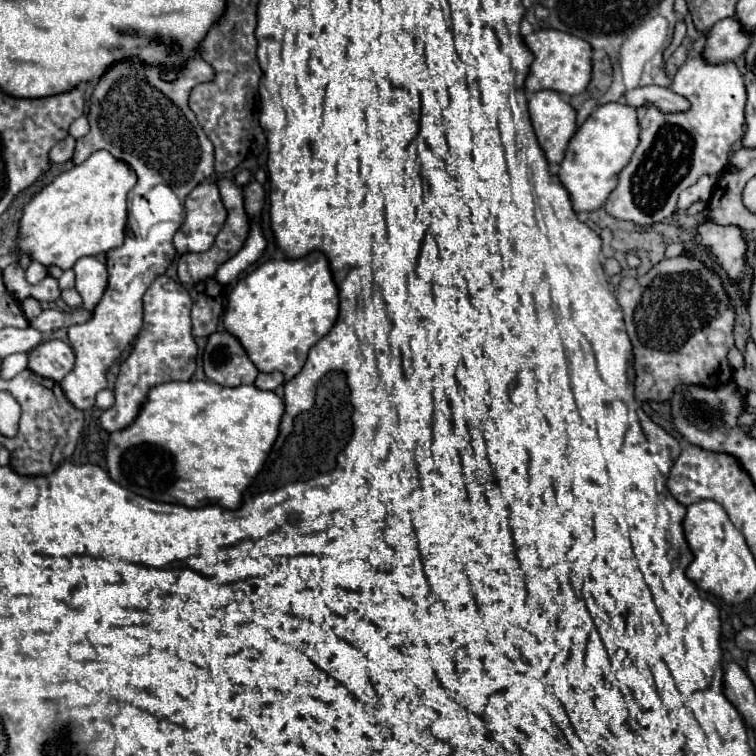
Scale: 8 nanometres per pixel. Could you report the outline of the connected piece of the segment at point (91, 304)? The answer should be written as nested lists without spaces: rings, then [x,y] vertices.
[[[81,257],[75,265],[75,289],[83,297],[83,307],[93,311],[107,287],[107,267],[95,257]]]

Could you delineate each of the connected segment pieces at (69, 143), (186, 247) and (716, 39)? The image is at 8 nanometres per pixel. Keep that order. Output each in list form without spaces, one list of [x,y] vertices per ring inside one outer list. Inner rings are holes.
[[[67,135],[63,141],[59,141],[49,152],[49,159],[52,164],[61,164],[73,157],[73,149],[75,149],[75,137]]]
[[[215,183],[197,185],[185,201],[185,221],[183,221],[183,225],[179,227],[179,231],[175,233],[175,239],[173,239],[173,245],[175,245],[177,253],[183,255],[187,251],[195,251],[195,253],[207,251],[213,245],[217,233],[221,231],[225,219],[227,219],[227,209],[223,207],[217,185]]]
[[[729,17],[729,19],[717,21],[709,29],[701,57],[705,59],[705,63],[711,63],[711,65],[727,63],[739,57],[741,53],[745,53],[749,43],[751,43],[751,35],[743,33],[735,17]]]

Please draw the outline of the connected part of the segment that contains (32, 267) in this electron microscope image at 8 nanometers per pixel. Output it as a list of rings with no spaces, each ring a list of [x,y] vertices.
[[[31,261],[27,265],[27,269],[25,269],[25,275],[27,275],[27,281],[35,285],[35,283],[39,283],[47,275],[47,267],[41,265],[41,263],[37,263],[37,261]]]

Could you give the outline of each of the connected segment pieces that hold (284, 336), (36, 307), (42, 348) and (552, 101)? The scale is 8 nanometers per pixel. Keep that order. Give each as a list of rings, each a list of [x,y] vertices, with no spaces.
[[[311,251],[301,259],[277,259],[259,265],[255,271],[245,275],[227,295],[225,301],[225,329],[235,335],[247,349],[251,361],[259,371],[283,371],[285,379],[293,379],[305,365],[309,349],[329,333],[339,315],[339,293],[331,277],[329,261],[321,251]]]
[[[23,299],[19,305],[21,305],[21,311],[23,311],[23,315],[27,317],[27,321],[35,319],[35,317],[41,313],[41,305],[39,305],[39,301],[35,301],[35,299]]]
[[[63,341],[39,343],[29,353],[29,369],[41,377],[61,381],[75,365],[75,353],[71,345]]]
[[[543,89],[529,97],[529,115],[547,161],[561,163],[567,143],[577,131],[575,109],[557,91]]]

